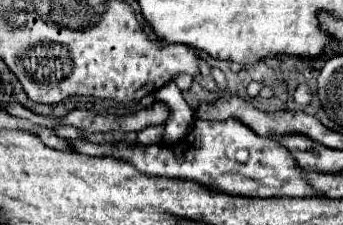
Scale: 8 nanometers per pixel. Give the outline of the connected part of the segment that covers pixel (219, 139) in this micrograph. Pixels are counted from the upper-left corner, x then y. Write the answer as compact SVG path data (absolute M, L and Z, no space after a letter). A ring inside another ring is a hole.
M236 119L228 121L196 121L194 129L176 145L96 145L90 141L72 141L74 149L84 155L112 155L136 165L138 171L150 175L184 177L200 181L202 185L216 187L230 195L246 197L314 197L318 195L300 173L300 167L292 153L270 137L260 137ZM246 149L250 153L246 163L238 163L236 151Z

